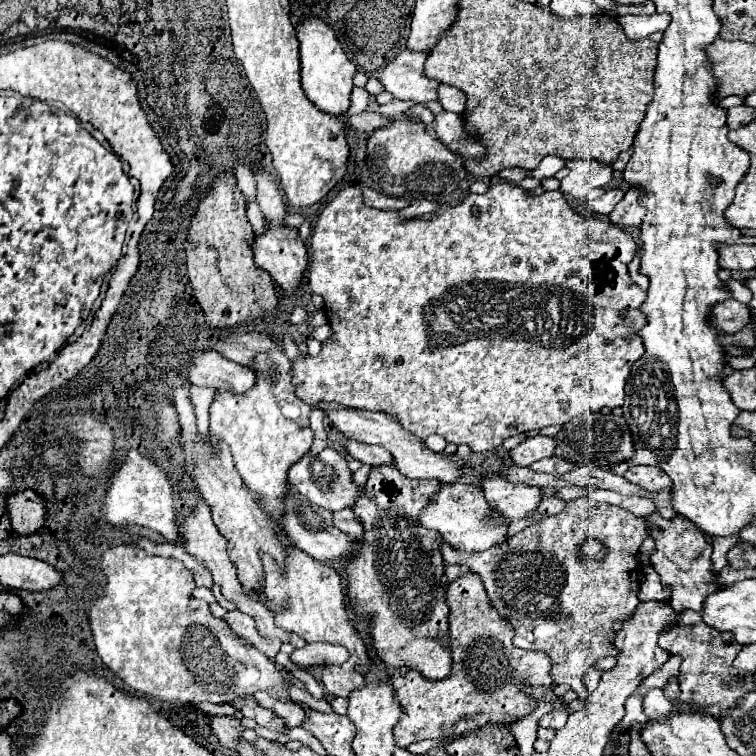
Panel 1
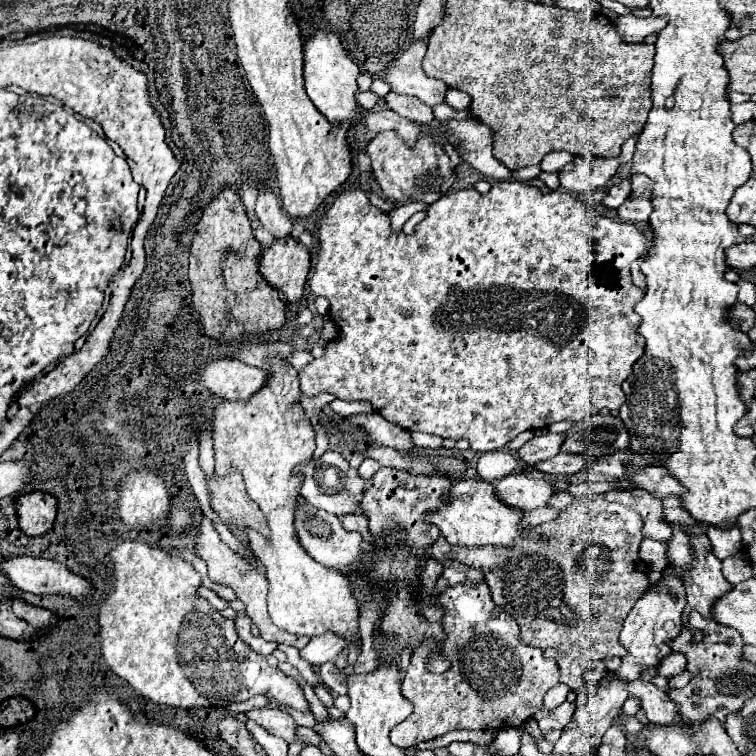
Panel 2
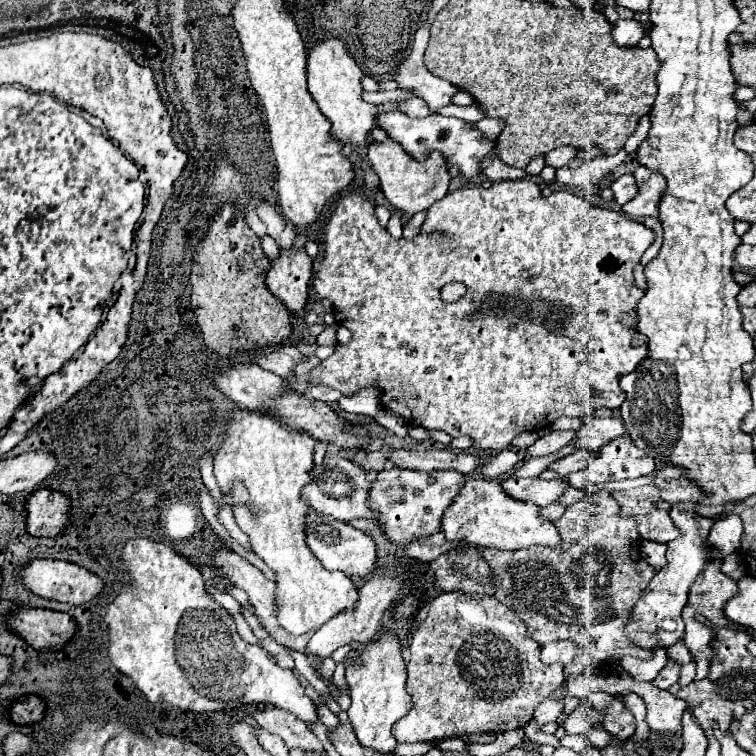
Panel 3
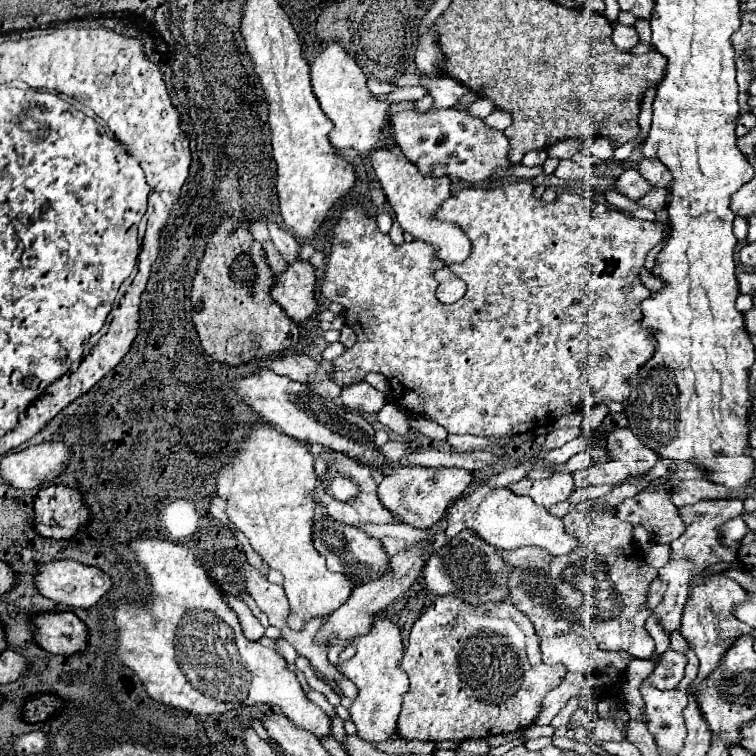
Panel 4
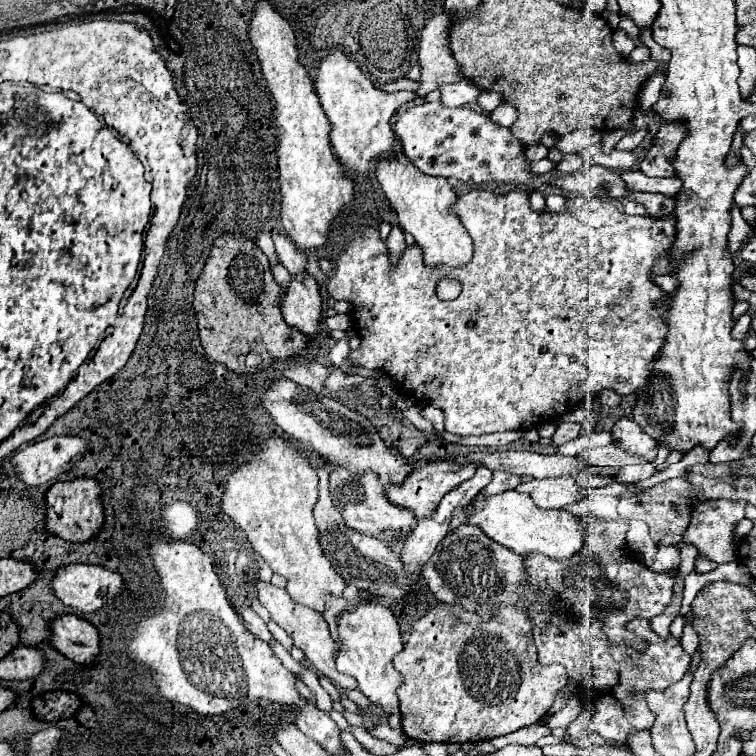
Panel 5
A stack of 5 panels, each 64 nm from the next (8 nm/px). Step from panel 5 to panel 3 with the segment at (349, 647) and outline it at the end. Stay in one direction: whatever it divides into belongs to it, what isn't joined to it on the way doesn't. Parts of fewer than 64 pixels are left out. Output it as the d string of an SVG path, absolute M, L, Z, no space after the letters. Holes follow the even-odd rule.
M382 634L378 640L364 646L358 660L346 668L346 682L350 686L352 706L348 708L350 722L364 748L372 748L382 754L396 750L396 740L392 740L392 724L406 716L412 708L412 700L404 688L406 666L402 664L402 646L394 634Z

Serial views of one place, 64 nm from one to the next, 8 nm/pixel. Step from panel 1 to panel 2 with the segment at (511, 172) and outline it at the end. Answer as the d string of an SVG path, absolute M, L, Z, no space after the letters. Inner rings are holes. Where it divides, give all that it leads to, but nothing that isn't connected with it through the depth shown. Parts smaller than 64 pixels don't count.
M526 166L526 168L518 168L512 172L512 178L514 180L532 180L532 178L538 178L540 174L540 166Z

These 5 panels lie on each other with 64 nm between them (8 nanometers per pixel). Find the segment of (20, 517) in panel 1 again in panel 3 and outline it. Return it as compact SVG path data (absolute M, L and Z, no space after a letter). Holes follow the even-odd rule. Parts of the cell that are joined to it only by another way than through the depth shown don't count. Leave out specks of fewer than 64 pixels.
M36 490L26 500L28 534L56 536L68 524L68 496L54 490Z

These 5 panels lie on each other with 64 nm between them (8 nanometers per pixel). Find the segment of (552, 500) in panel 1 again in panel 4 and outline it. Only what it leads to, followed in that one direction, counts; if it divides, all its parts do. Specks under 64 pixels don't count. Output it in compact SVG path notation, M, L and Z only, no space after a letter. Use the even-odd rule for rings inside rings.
M603 485L595 487L587 487L587 488L575 488L568 501L573 503L580 503L589 499L598 498L605 496L613 490L613 486L611 485Z

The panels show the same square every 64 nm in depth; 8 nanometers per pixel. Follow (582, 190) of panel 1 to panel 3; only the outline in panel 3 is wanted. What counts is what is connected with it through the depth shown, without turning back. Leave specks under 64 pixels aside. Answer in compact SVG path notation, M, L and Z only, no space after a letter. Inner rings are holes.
M620 150L616 156L604 155L593 160L585 159L580 168L576 168L576 170L570 170L570 168L556 170L556 178L560 184L590 190L590 188L598 186L608 174L612 174L614 168L622 164L627 158L626 152Z

